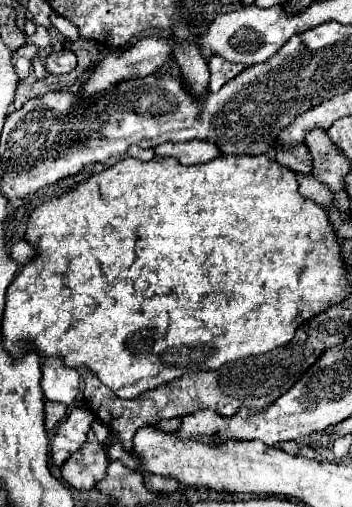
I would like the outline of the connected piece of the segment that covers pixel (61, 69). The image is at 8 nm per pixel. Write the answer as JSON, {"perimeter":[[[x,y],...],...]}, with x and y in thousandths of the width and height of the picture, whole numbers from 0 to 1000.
{"perimeter":[[[196,99],[145,103],[145,107],[128,114],[128,134],[134,134],[134,142],[151,146],[151,150],[196,146],[213,130],[219,130],[219,114],[213,114],[213,107],[196,103]]]}

